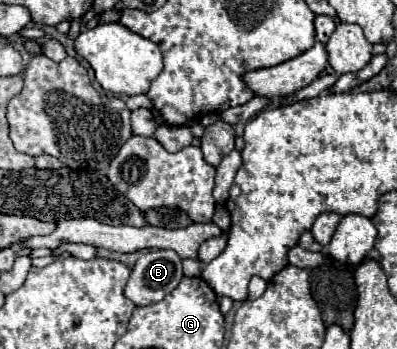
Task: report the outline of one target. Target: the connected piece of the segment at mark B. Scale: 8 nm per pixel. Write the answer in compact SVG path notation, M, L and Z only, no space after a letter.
M149 250L133 266L125 296L135 306L149 306L163 300L181 278L181 258L173 250Z

